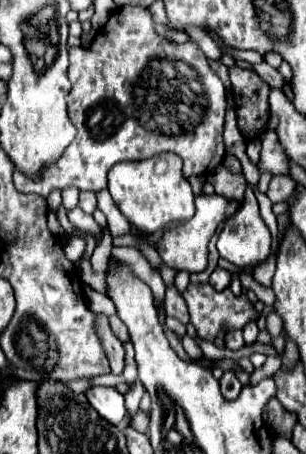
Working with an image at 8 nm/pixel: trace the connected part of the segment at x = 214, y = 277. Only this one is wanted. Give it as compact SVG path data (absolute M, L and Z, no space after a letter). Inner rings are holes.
M217 267L217 269L211 273L209 283L215 287L215 291L223 291L223 289L227 289L227 287L231 285L231 277L233 277L233 275L231 275L227 269Z

